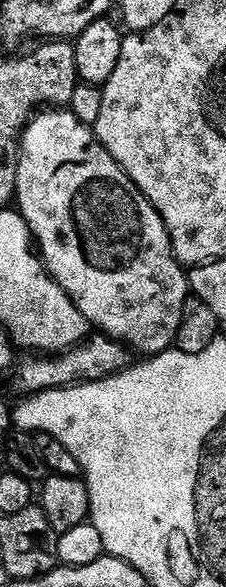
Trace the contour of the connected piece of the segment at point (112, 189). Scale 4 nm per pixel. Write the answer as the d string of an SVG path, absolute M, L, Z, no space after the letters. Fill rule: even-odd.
M43 109L38 112L28 123L23 131L23 137L19 141L19 164L17 165L17 210L27 222L31 230L34 242L37 244L38 254L43 260L48 275L55 280L55 284L67 294L81 309L88 324L96 332L118 339L120 343L126 343L136 352L144 351L144 356L159 355L162 351L172 350L177 329L181 325L181 309L185 309L185 301L189 297L189 275L184 264L175 258L175 250L171 247L171 238L153 205L137 189L134 181L125 174L121 165L101 145L101 141L95 136L94 130L88 124L77 121L77 117L69 109Z

